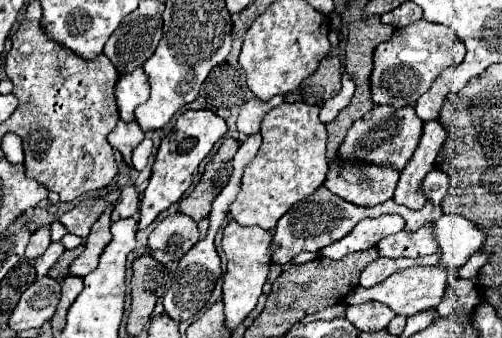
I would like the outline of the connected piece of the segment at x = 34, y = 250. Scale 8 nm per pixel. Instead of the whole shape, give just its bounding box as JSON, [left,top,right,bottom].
[25,226,51,260]

